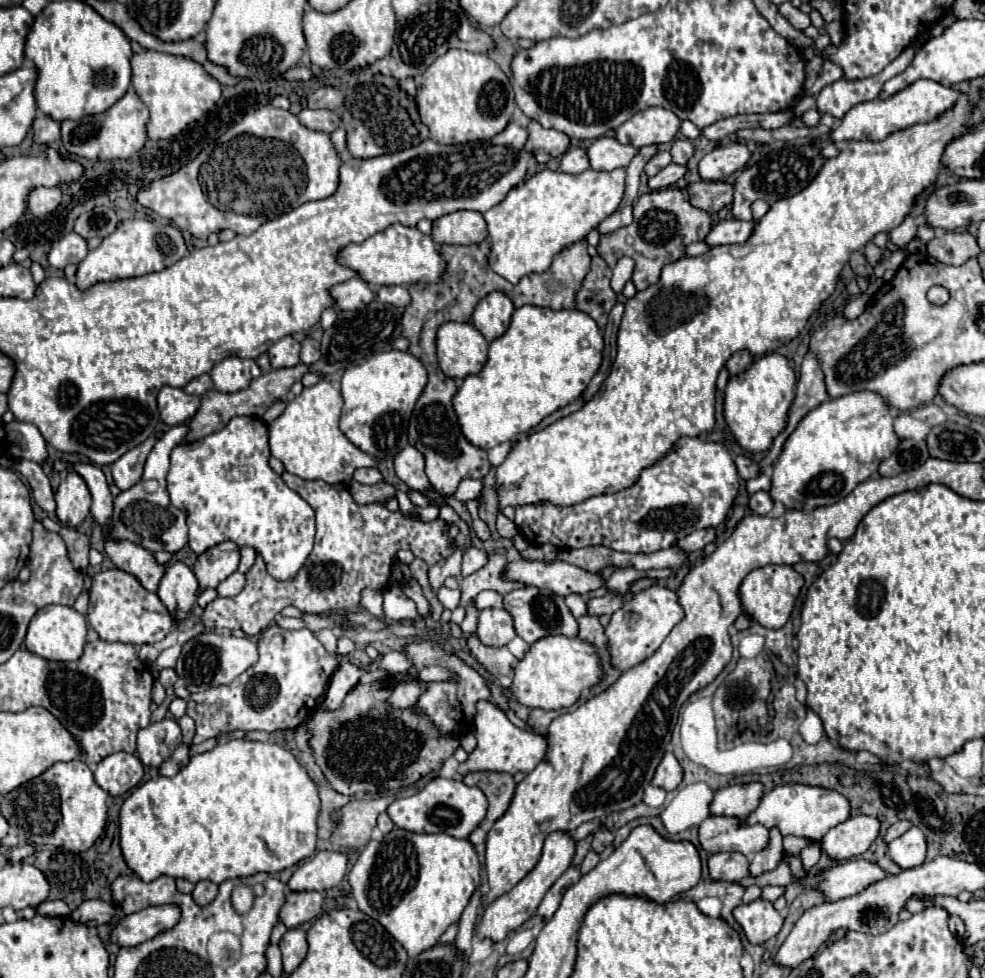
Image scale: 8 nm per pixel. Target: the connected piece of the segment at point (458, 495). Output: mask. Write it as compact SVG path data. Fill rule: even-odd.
M463 479L459 483L459 489L453 493L453 499L457 501L469 501L469 499L475 499L481 495L481 481L477 479Z

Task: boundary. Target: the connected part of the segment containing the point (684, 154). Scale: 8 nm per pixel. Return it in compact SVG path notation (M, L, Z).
M677 139L677 141L673 141L673 147L671 147L673 163L685 165L691 155L693 155L693 143L689 139Z

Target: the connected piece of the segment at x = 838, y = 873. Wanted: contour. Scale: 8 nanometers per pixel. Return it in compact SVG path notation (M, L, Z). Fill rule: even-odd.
M783 853L783 861L789 865L795 883L801 883L803 887L811 887L811 889L823 893L825 901L829 901L829 903L857 895L859 891L867 889L871 883L877 883L877 881L889 877L889 873L885 869L881 869L877 863L871 863L867 859L843 861L843 863L831 865L827 869L821 869L815 875L807 873L803 869L799 855Z

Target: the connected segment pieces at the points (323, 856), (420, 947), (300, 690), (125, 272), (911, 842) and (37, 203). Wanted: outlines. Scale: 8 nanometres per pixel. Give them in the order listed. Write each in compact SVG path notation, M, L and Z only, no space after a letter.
M319 851L303 865L297 867L289 881L289 889L325 891L337 887L347 873L347 853L343 851Z
M395 827L383 837L383 841L369 841L369 845L359 853L359 859L347 879L359 909L371 919L379 921L405 947L407 955L415 957L435 945L451 923L459 921L471 893L479 885L479 867L481 863L477 853L467 839L455 839L445 833L409 833Z
M269 625L257 639L259 659L247 671L243 671L233 683L221 685L215 689L207 689L203 693L191 693L187 699L187 715L193 717L197 733L193 743L203 743L219 733L227 731L275 731L275 729L295 729L303 725L313 711L317 711L321 703L321 695L325 685L329 683L333 671L337 669L337 661L333 655L325 651L319 639L307 629L289 631L279 625Z
M131 219L119 223L119 227L101 241L97 249L91 249L89 255L79 263L77 269L77 287L87 289L101 281L115 281L115 279L129 279L141 277L147 273L163 271L165 267L175 265L181 257L185 257L187 245L183 235L173 225L155 225L147 219Z
M911 827L907 833L889 843L889 857L903 869L917 867L925 861L927 841L919 827Z
M35 187L31 189L29 193L29 199L27 199L27 213L35 215L35 217L43 217L51 211L55 211L61 203L61 191L55 187L55 189L49 189L49 187Z

